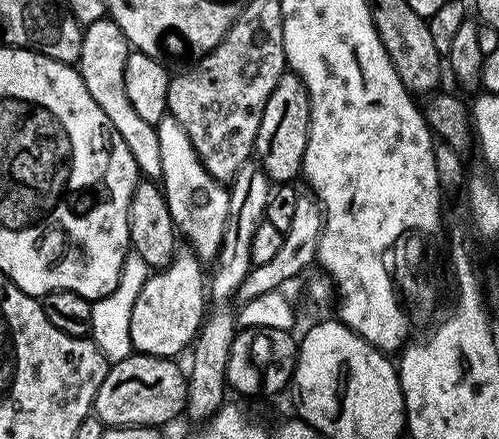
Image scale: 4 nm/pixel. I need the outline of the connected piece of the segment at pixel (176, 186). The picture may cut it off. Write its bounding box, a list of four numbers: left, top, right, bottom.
[155,116,230,263]

